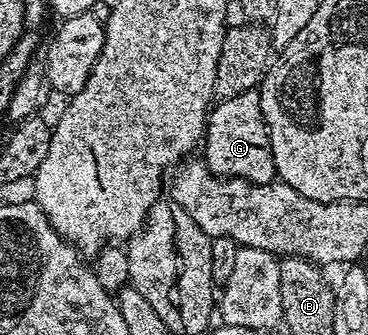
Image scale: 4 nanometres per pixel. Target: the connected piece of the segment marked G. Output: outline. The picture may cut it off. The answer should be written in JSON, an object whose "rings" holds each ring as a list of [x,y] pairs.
{"rings":[[[258,90],[237,97],[218,100],[207,116],[207,130],[201,144],[202,158],[214,175],[228,179],[244,179],[250,183],[276,182],[271,138],[261,113]]]}

